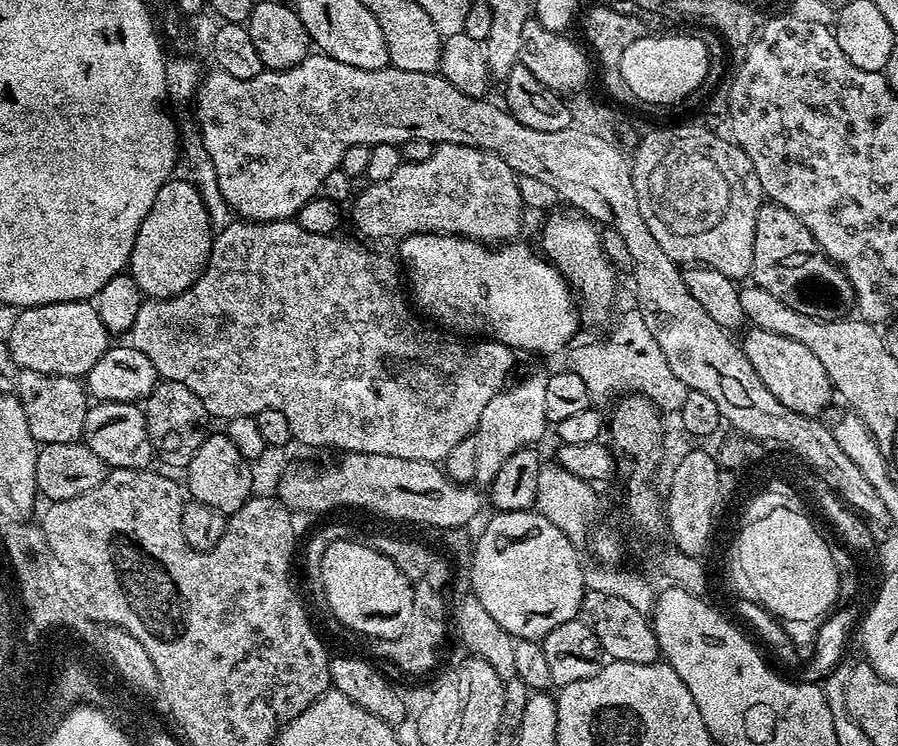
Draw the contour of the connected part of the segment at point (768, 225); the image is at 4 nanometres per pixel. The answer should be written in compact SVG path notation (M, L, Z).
M771 202L757 207L752 225L752 268L750 280L753 285L768 291L787 306L789 313L807 316L817 322L835 317L840 308L840 292L836 289L838 269L817 248L808 231L785 208Z

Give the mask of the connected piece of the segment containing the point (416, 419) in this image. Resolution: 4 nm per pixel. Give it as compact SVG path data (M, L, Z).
M239 218L233 221L233 224L226 225L220 233L215 233L208 264L200 277L186 291L169 300L145 299L138 312L134 314L130 346L146 354L146 358L154 366L157 377L186 386L186 390L190 390L200 399L209 417L221 416L221 421L224 422L233 420L235 416L254 417L267 408L274 410L283 416L289 437L300 444L309 444L312 448L340 448L341 453L386 454L390 458L410 458L414 462L436 464L444 460L456 444L471 437L482 414L482 406L486 406L490 398L503 392L509 383L513 349L491 338L484 338L479 342L465 342L463 339L449 338L439 331L436 333L423 328L412 317L413 309L406 299L402 276L397 265L392 265L386 257L379 256L376 252L367 252L348 240L339 240L336 234L311 233L295 219L271 220L261 224L257 224L255 220Z

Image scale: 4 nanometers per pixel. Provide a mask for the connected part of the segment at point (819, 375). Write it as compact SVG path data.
M755 327L749 331L745 334L744 341L742 341L745 356L749 359L755 374L772 398L776 399L788 412L807 417L819 417L821 415L820 411L827 406L828 399L833 399L834 396L832 383L828 380L826 370L822 370L822 362L818 362L816 355L799 338L793 338L791 335L782 337L780 334L768 333L764 329Z

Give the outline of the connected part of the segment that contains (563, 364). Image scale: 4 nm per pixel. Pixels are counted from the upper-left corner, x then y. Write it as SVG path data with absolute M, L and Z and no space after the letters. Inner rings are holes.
M630 276L621 277L612 299L613 315L618 316L618 324L603 341L574 344L565 350L547 355L548 370L572 372L584 381L591 397L640 395L647 398L659 411L677 413L689 389L670 372L665 364L654 338L644 325L636 304L635 284Z

